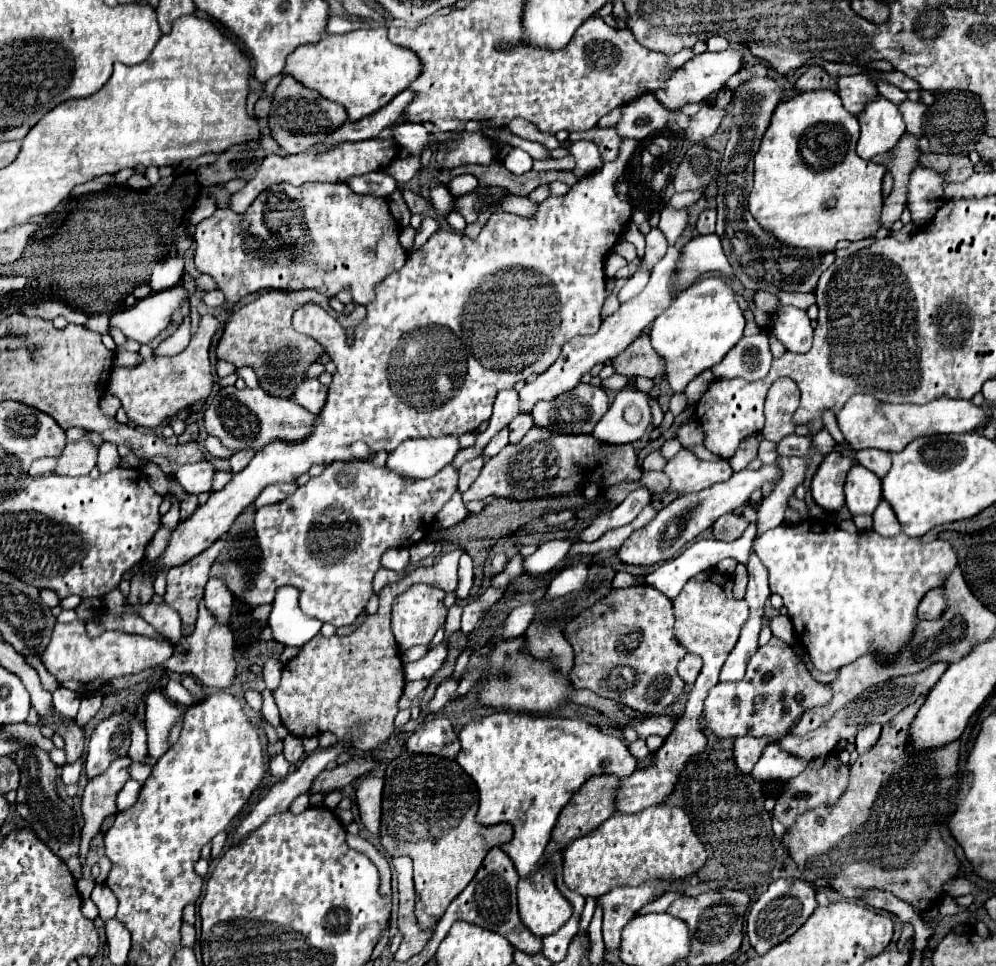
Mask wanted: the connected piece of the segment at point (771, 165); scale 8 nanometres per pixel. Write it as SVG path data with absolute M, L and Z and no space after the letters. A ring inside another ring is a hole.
M814 90L814 92L804 92L794 96L788 102L782 102L772 116L772 122L768 126L768 132L762 138L760 150L754 156L754 188L750 192L748 198L748 210L750 214L756 218L756 222L760 222L760 226L776 240L786 242L786 246L798 248L798 250L822 250L822 252L834 252L836 244L840 240L862 240L868 238L870 234L874 234L880 228L880 208L882 208L882 178L886 174L886 166L884 164L876 164L872 160L862 160L856 154L856 142L858 142L858 134L860 134L860 124L858 118L854 114L850 114L848 110L844 110L840 96L832 90ZM828 200L836 200L836 206L828 206Z

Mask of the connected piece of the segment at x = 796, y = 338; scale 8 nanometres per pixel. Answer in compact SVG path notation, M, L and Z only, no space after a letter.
M778 302L770 312L768 312L768 326L764 328L764 332L768 336L774 336L778 342L782 342L790 352L806 352L812 346L812 326L810 326L810 318L806 314L806 310L788 306Z

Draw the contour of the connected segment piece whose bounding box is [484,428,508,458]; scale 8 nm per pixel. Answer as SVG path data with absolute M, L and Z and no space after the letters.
M502 428L490 442L488 442L488 446L484 448L484 456L496 456L504 446L508 444L508 428Z

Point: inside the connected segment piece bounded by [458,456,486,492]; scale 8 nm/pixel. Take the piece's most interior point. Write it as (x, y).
(468, 472)

